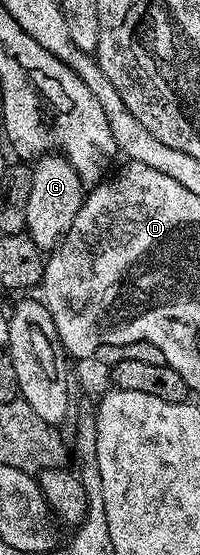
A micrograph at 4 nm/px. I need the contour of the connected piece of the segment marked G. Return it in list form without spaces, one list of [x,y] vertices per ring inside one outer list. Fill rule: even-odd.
[[[50,153],[41,156],[32,164],[31,193],[27,196],[27,221],[25,231],[35,241],[35,245],[43,253],[48,253],[63,241],[67,229],[71,229],[71,221],[75,221],[75,213],[79,213],[81,202],[87,194],[79,173],[59,154]]]

